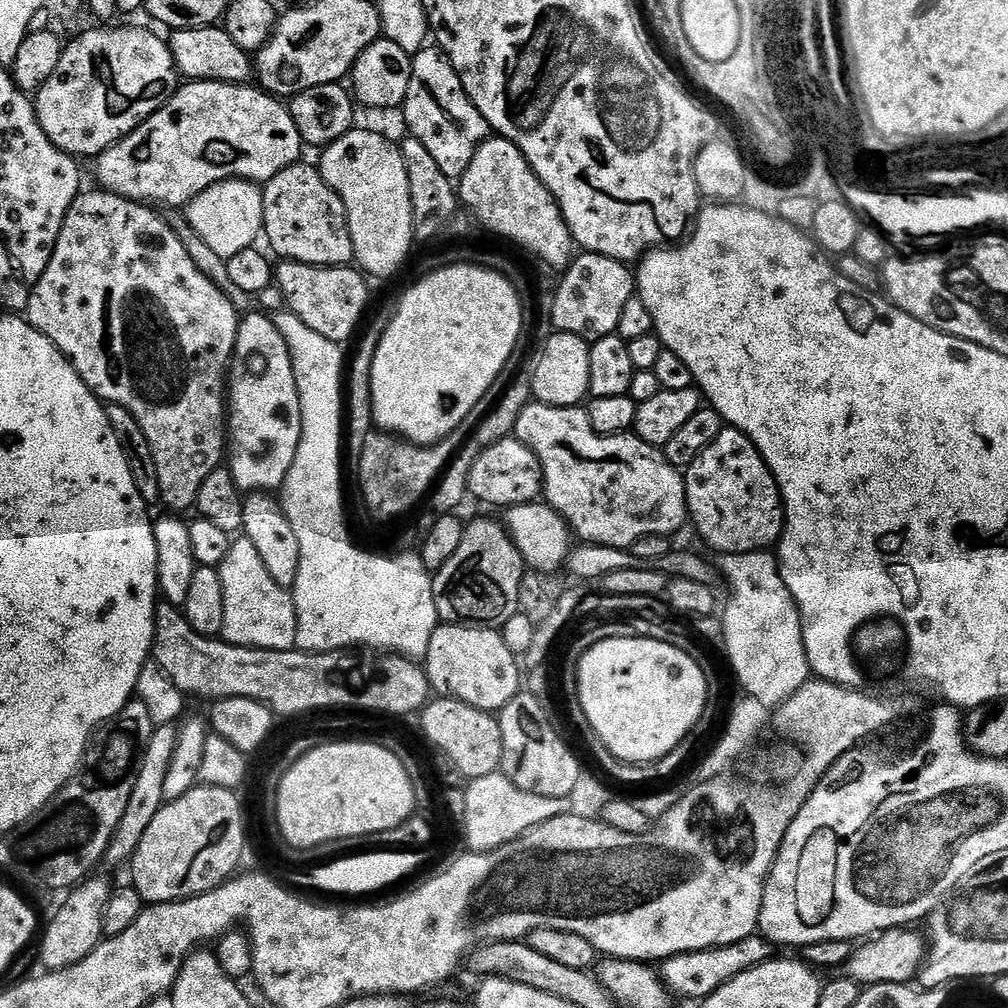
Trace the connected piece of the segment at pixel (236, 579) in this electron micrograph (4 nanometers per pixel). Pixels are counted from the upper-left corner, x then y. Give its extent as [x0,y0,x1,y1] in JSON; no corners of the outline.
[218,534,298,651]

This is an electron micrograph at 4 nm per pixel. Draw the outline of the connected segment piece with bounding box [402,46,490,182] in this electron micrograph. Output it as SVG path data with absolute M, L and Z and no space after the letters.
M426 46L412 56L410 90L406 90L403 112L407 135L422 142L422 146L426 146L426 151L434 157L434 162L438 162L442 174L454 182L470 170L470 162L474 160L478 146L490 136L486 118L482 118L478 106L470 102L462 86L462 78L458 78L454 66L436 46Z

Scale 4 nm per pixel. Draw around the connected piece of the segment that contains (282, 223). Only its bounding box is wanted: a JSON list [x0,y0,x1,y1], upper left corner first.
[263,162,354,268]

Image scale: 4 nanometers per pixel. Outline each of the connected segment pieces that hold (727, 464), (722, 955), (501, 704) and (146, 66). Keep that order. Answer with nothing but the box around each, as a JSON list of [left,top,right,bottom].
[[683,426,784,554],[658,934,774,1002],[422,623,522,713],[34,26,178,158]]

